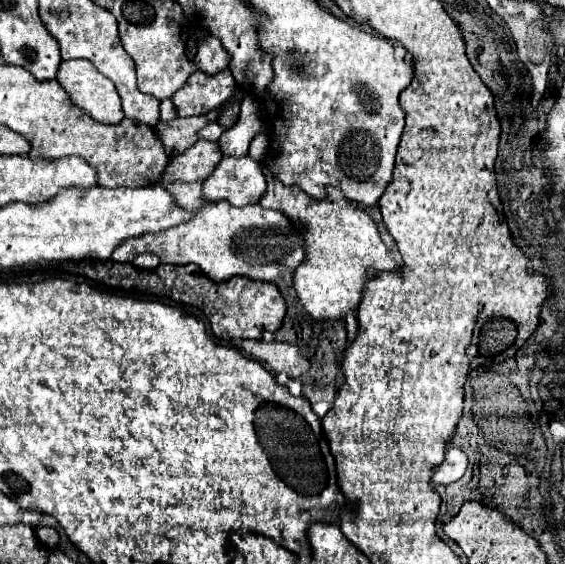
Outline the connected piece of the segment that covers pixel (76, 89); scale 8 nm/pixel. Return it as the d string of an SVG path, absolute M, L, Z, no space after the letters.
M65 60L65 62L61 62L57 82L71 96L73 104L77 108L81 108L85 114L89 114L93 120L105 122L105 124L119 124L123 120L121 100L119 100L117 90L113 88L111 80L107 80L93 64L87 64L87 60Z

